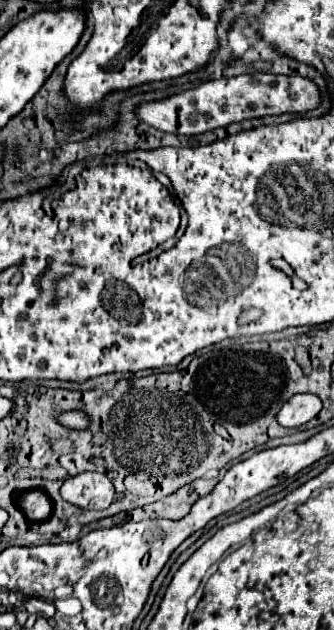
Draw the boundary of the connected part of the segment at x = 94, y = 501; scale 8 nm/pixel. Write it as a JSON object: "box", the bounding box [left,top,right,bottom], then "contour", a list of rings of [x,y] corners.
{"box":[60,472,114,510],"contour":[[[82,472],[78,476],[66,478],[60,494],[66,502],[86,508],[86,510],[104,510],[114,502],[114,484],[108,476],[100,472]]]}

